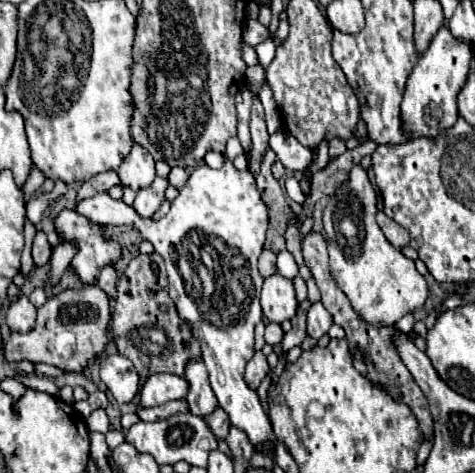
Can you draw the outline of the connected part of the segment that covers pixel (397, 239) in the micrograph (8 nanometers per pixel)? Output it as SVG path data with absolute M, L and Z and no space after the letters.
M378 210L378 214L376 214L376 222L378 222L380 230L384 232L386 240L394 248L402 248L402 246L408 246L410 244L410 234L402 226L398 226L392 218L388 218L382 210Z

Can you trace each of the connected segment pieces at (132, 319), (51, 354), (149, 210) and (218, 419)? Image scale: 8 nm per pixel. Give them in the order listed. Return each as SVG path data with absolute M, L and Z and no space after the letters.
M140 254L130 260L118 280L118 296L112 314L112 336L118 352L132 360L138 376L150 374L178 374L182 376L190 358L200 358L200 346L194 340L190 326L178 316L172 298L168 296L168 282L164 260L154 254Z
M96 284L94 286L82 286L82 288L70 288L60 292L58 296L52 296L46 300L44 306L38 308L38 318L34 328L28 334L12 334L10 340L6 342L4 356L10 362L20 362L20 360L30 360L30 362L44 362L50 366L58 366L64 372L82 372L90 360L96 360L106 344L108 344L108 322L110 322L110 298L104 290L100 290Z
M156 176L156 180L152 182L152 186L138 190L136 200L134 200L134 210L140 216L150 218L160 208L160 204L164 202L164 190L166 188L168 188L168 180Z
M216 408L214 414L210 414L210 418L204 418L206 424L210 426L212 434L218 438L218 440L224 440L228 436L228 430L230 430L230 420L226 418L226 412L222 408Z

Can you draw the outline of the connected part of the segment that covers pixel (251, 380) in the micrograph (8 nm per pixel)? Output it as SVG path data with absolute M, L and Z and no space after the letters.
M256 352L252 356L252 360L246 364L246 372L244 372L244 380L246 384L252 388L252 390L257 390L266 374L270 372L270 366L266 362L266 356L262 352Z

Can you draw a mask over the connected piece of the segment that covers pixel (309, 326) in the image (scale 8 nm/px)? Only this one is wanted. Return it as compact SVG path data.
M314 302L312 308L308 310L308 318L306 318L306 332L312 338L320 338L328 332L328 328L332 326L332 316L330 312L322 306L322 302Z

